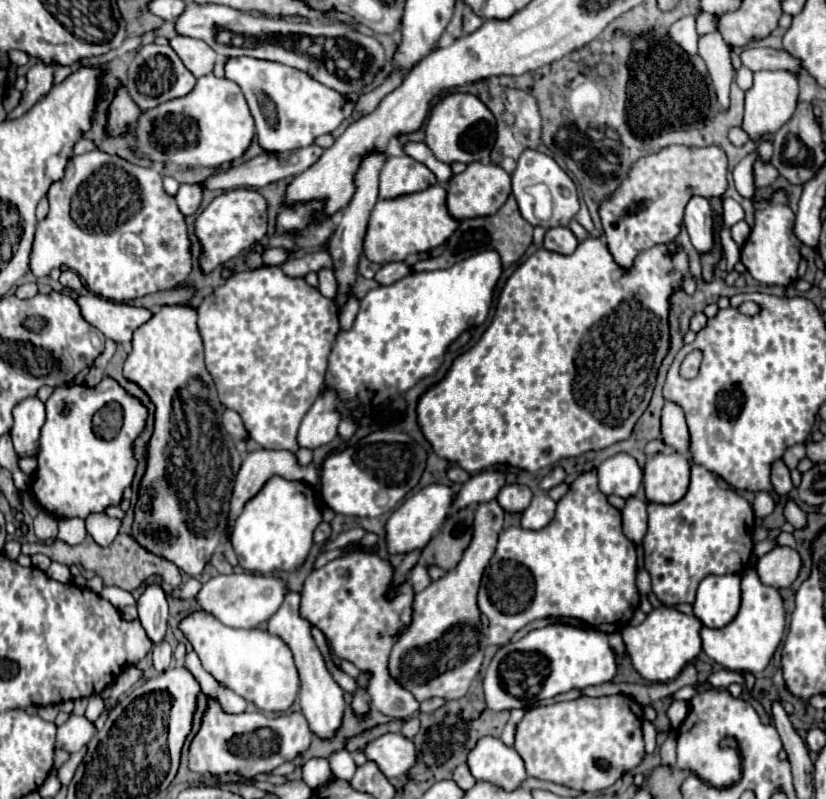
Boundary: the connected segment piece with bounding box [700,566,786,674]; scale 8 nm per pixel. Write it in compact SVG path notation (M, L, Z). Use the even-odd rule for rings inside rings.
M750 566L748 574L741 578L740 612L724 628L712 630L702 626L700 628L702 648L714 662L722 664L728 670L734 670L734 672L744 670L744 672L756 674L756 672L762 672L772 660L772 654L784 636L784 628L786 628L786 612L782 606L780 592L772 586L764 586L758 580L754 566Z

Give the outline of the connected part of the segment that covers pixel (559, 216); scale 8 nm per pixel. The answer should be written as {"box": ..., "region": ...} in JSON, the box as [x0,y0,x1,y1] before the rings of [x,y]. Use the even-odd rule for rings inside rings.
{"box":[512,150,580,228],"region":[[[524,150],[520,160],[518,160],[518,166],[516,170],[512,172],[512,194],[514,198],[518,200],[518,206],[520,206],[520,212],[522,212],[522,218],[528,220],[532,226],[542,226],[542,228],[554,228],[554,226],[568,226],[570,220],[576,216],[576,212],[580,210],[580,204],[578,204],[578,196],[576,196],[576,186],[574,182],[570,180],[570,176],[554,162],[554,158],[542,154],[542,152],[536,152],[536,150]],[[534,184],[544,184],[550,188],[550,194],[552,194],[552,202],[554,202],[554,210],[552,210],[552,216],[548,222],[542,222],[534,216],[532,212],[532,204],[528,204],[526,200],[526,188],[534,186]]]}

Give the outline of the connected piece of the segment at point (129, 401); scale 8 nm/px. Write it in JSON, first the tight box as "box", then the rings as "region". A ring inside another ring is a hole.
{"box":[30,378,148,518],"region":[[[102,378],[94,388],[86,384],[60,384],[46,400],[46,422],[38,440],[38,470],[32,474],[30,494],[42,510],[54,518],[82,518],[104,512],[108,506],[120,506],[124,488],[132,486],[136,476],[134,442],[144,432],[148,408],[130,396],[114,378]],[[108,402],[122,406],[124,422],[118,434],[118,446],[98,440],[92,432],[92,414]]]}

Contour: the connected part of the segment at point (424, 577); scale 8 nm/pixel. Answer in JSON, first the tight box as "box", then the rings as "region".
{"box":[410,562,432,592],"region":[[[418,562],[418,564],[410,570],[410,584],[414,586],[416,592],[420,592],[420,590],[424,590],[430,582],[432,582],[432,580],[430,580],[430,576],[428,576],[428,572],[426,572],[426,566]]]}

